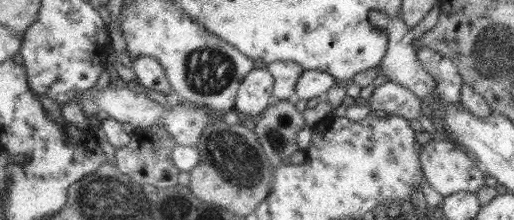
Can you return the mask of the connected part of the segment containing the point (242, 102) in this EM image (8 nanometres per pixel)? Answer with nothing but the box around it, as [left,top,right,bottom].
[234,66,274,115]

